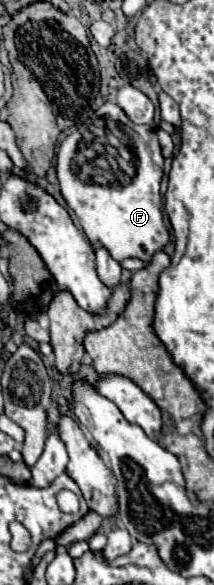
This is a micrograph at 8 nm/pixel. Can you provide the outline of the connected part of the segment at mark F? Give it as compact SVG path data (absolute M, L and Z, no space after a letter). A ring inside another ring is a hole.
M104 103L96 113L100 117L110 117L112 121L118 121L120 125L124 125L124 129L132 133L134 145L130 141L130 135L120 127L116 153L110 153L110 165L104 165L106 173L90 173L88 179L82 181L80 177L76 177L76 173L72 173L71 167L72 155L77 151L80 143L80 131L68 135L56 154L56 173L62 197L66 199L68 207L76 213L94 249L106 247L116 261L136 257L144 263L150 263L152 255L164 249L164 245L170 241L170 233L162 221L160 179L164 175L164 157L160 153L156 129L152 127L152 131L146 131L146 135L140 135L140 131L136 131L136 125L126 119L126 115L118 109L116 103ZM132 149L136 149L136 161L134 161ZM92 181L98 185L92 185ZM112 185L114 187L120 185L120 189L112 189Z

